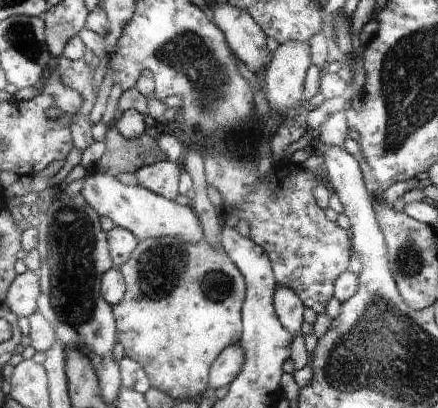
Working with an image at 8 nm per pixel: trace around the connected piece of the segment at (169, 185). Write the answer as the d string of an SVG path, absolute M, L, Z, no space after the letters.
M168 160L144 166L144 168L138 169L138 172L134 172L134 176L136 176L138 185L146 187L164 198L175 200L178 196L180 170L176 164L172 164Z

